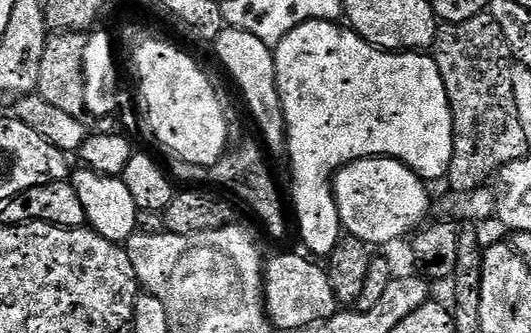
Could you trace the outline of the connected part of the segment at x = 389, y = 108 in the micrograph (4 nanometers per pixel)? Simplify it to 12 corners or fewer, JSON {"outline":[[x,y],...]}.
{"outline":[[309,20],[274,61],[311,257],[344,235],[337,168],[441,181],[454,123],[433,55]]}

